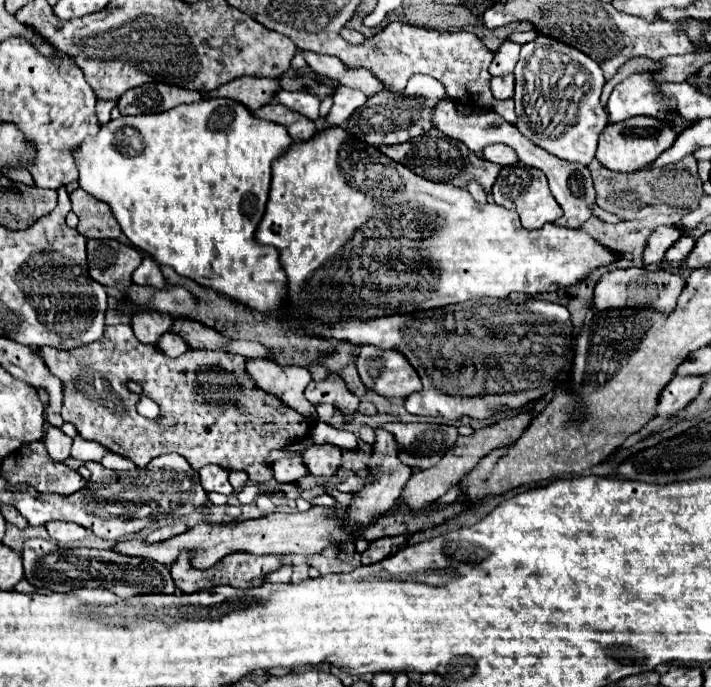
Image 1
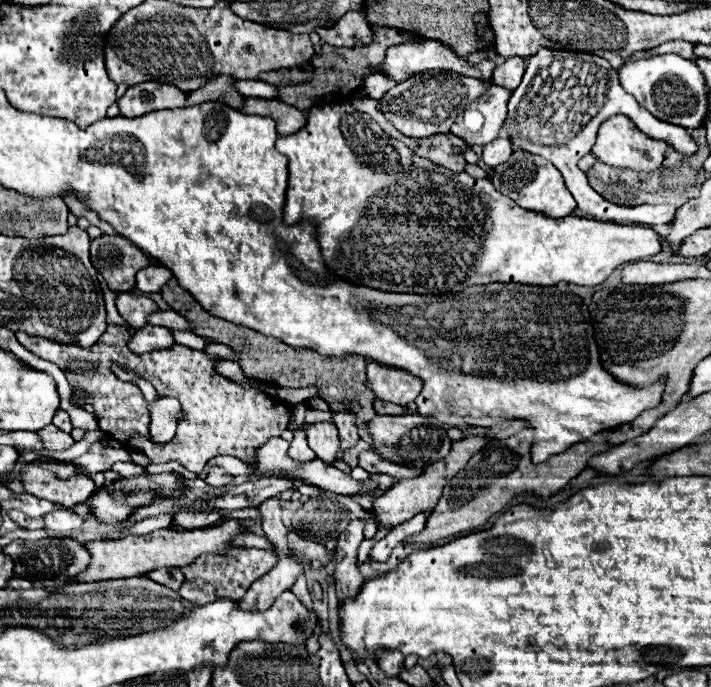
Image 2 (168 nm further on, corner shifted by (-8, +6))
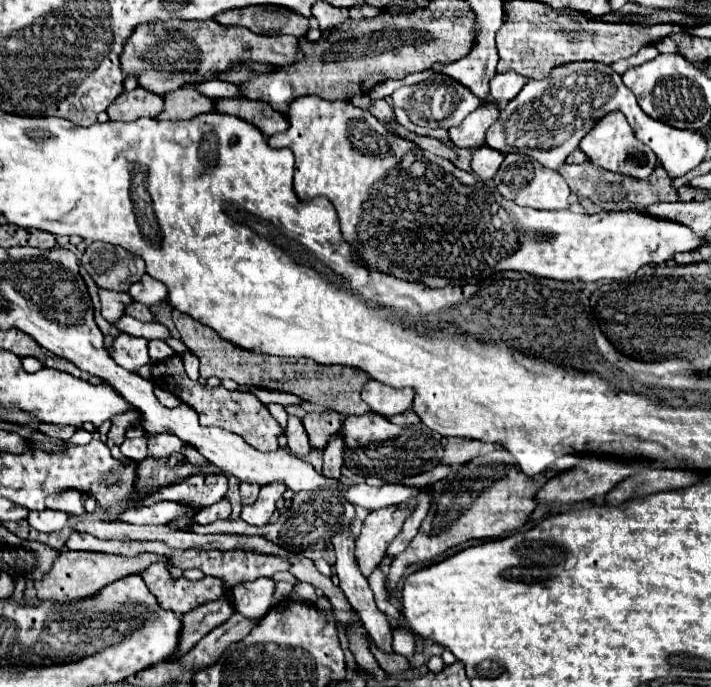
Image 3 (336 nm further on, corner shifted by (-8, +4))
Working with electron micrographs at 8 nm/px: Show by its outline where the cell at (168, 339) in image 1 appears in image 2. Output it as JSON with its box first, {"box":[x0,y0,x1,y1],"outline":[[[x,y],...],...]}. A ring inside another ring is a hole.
{"box":[128,325,174,355],"outline":[[[144,325],[142,329],[134,331],[128,341],[128,347],[136,355],[148,353],[154,349],[168,349],[168,345],[174,345],[172,331],[166,327],[154,327],[154,325]]]}

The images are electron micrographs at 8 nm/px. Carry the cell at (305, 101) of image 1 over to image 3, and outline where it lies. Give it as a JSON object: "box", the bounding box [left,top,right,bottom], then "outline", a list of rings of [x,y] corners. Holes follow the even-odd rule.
{"box":[194,79,240,99],"outline":[[[218,79],[204,81],[204,83],[196,83],[194,87],[196,87],[202,95],[212,97],[212,99],[240,97],[240,87],[238,87],[238,85],[232,85],[232,83],[226,83],[226,81],[218,81]]]}

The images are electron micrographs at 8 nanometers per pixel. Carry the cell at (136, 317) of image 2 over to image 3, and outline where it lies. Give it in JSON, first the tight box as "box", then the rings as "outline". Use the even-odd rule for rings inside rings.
{"box":[100,291,134,323],"outline":[[[100,291],[100,301],[102,301],[102,315],[116,323],[126,315],[126,307],[134,303],[134,299],[128,293],[116,293],[116,291]]]}

